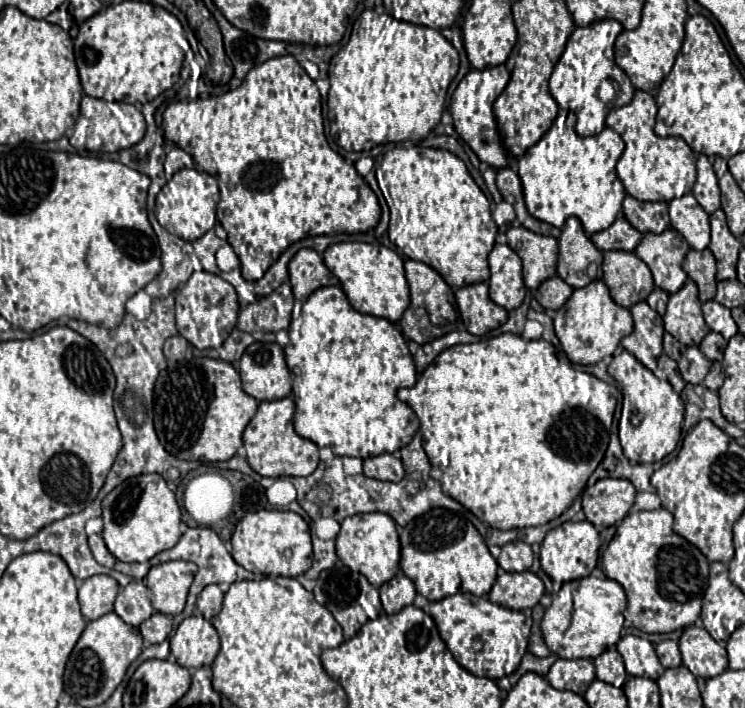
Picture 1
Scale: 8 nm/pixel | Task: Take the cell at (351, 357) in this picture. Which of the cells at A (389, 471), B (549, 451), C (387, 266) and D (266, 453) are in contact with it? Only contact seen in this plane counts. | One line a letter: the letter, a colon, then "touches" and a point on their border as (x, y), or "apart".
A: touches (379, 454)
B: touches (408, 404)
C: touches (363, 312)
D: touches (294, 427)

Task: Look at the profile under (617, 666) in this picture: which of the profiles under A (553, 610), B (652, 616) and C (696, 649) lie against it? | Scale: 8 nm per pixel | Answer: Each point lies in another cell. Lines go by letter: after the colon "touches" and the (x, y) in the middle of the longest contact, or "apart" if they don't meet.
A: touches (602, 651)
B: apart
C: apart

